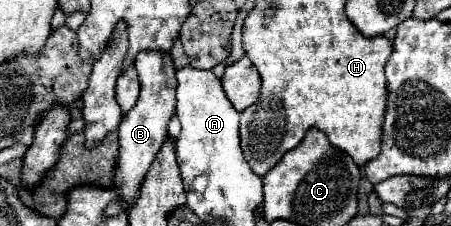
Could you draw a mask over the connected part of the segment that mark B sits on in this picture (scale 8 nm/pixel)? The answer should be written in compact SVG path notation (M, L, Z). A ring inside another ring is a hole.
M143 50L137 54L137 64L139 72L139 82L141 82L141 96L137 104L125 114L123 122L119 124L119 158L117 158L117 182L115 186L119 188L125 206L131 206L137 192L139 184L145 178L155 154L159 152L163 140L167 138L167 124L171 116L175 114L175 66L171 54L161 54L161 50Z

